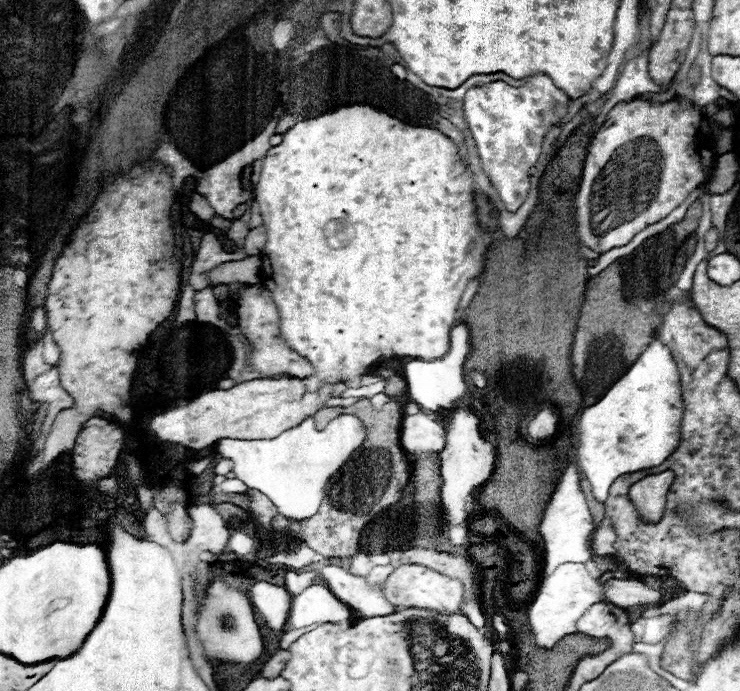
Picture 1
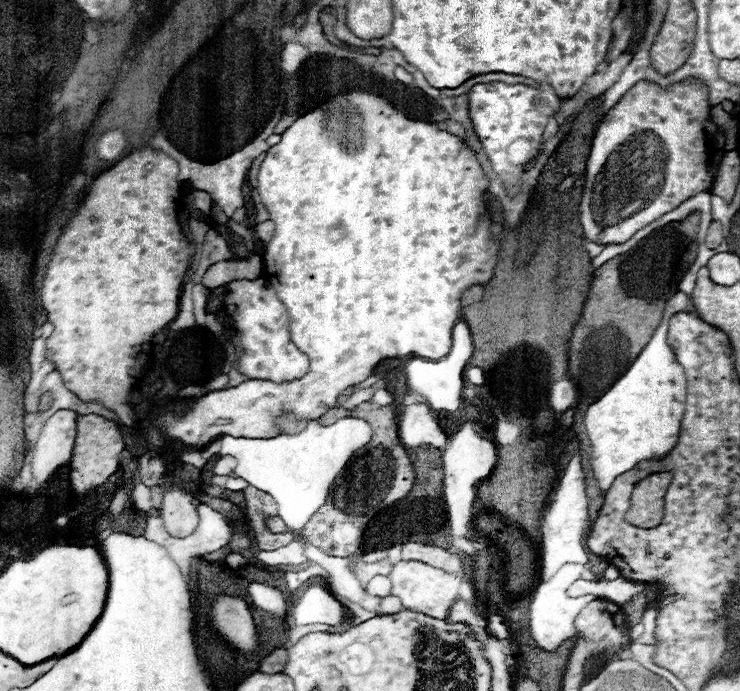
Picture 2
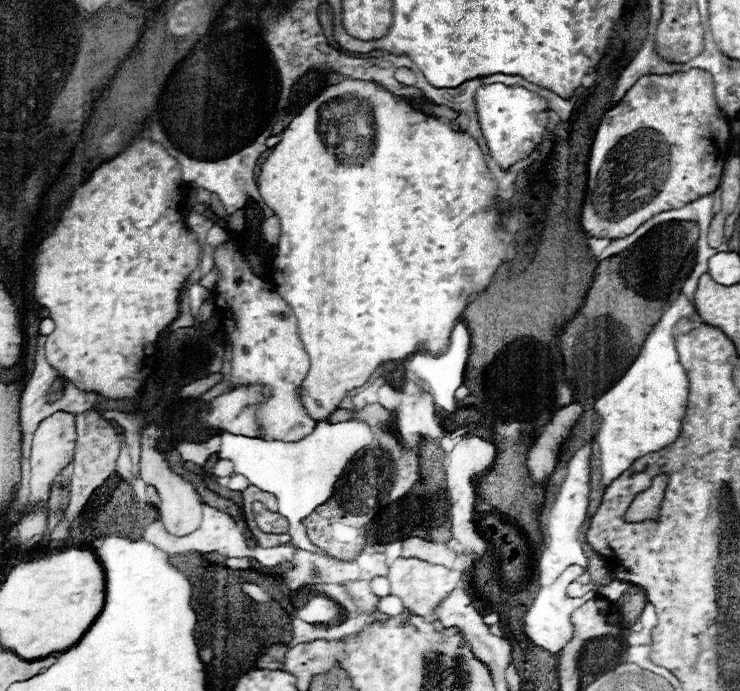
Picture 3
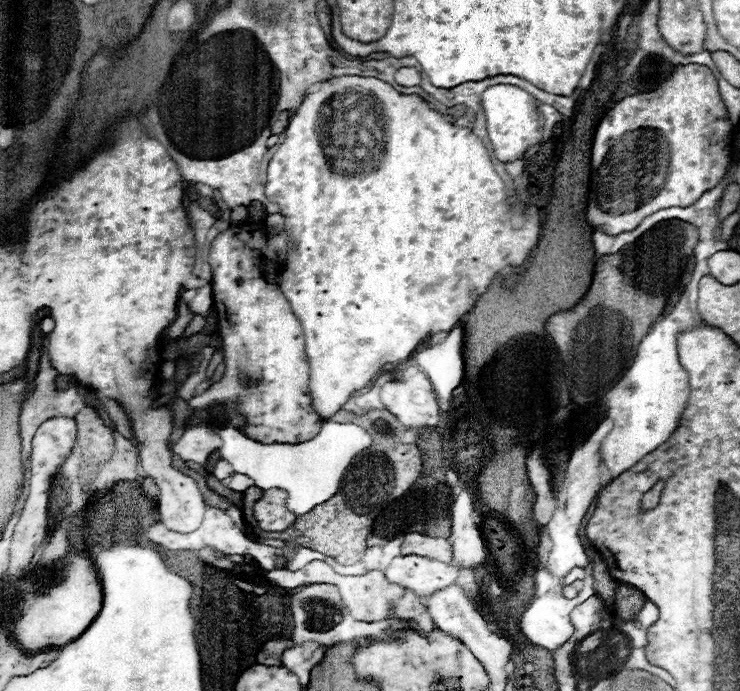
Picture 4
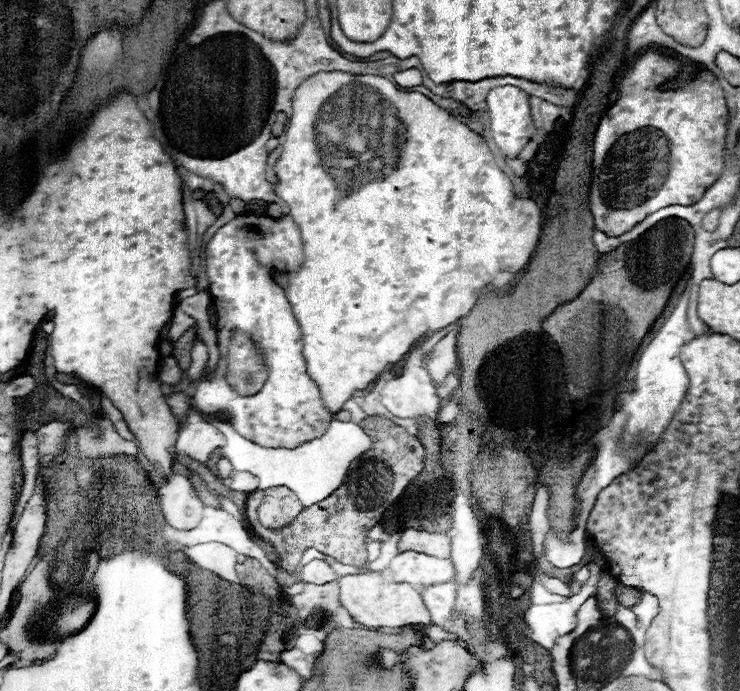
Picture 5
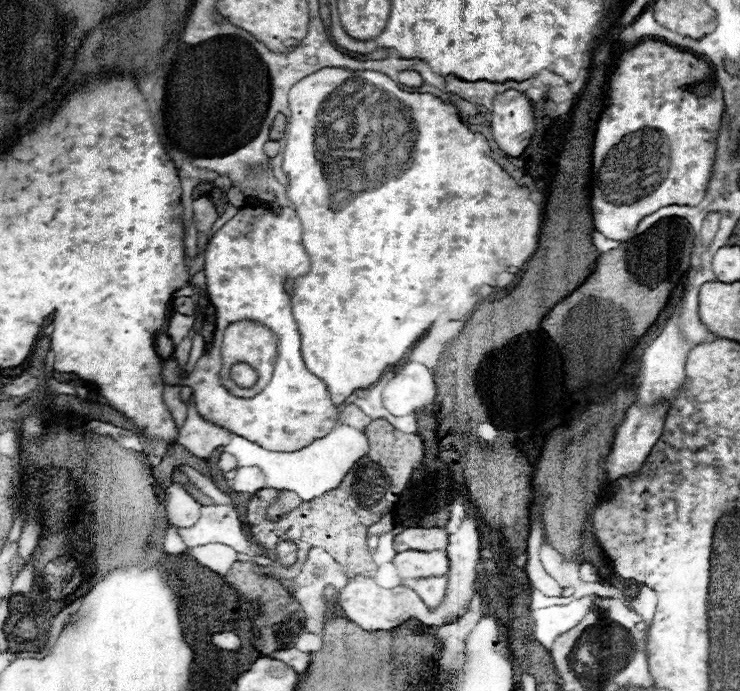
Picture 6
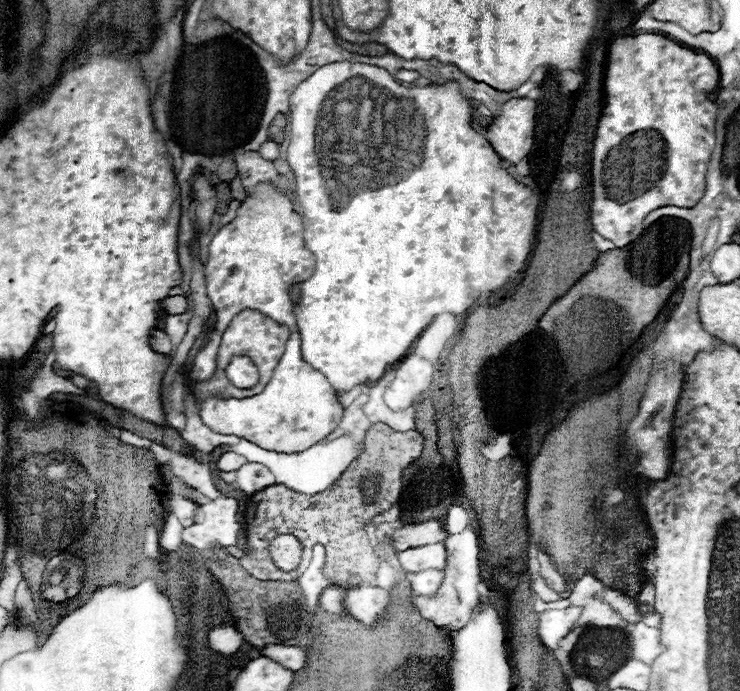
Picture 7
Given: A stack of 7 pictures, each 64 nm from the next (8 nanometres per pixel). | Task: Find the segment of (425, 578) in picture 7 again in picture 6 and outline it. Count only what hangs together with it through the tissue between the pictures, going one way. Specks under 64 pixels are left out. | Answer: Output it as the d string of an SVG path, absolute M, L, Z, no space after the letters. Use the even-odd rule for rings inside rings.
M428 578L428 580L418 580L414 584L414 590L418 592L418 596L428 604L430 610L436 610L438 604L444 598L444 590L446 590L446 578Z

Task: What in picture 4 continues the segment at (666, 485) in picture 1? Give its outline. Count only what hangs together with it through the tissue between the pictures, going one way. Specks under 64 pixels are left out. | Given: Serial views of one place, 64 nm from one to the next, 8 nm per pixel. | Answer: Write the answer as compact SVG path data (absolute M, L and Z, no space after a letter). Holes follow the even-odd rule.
M658 480L658 482L642 496L642 510L652 510L652 508L656 508L658 502L660 502L662 490L664 490L664 480Z

